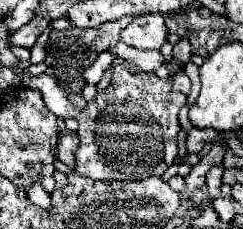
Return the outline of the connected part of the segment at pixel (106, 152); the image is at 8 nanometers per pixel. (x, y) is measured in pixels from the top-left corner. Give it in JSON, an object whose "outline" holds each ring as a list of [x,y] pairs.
{"outline":[[[116,64],[110,86],[96,94],[86,108],[76,108],[68,102],[66,92],[50,74],[22,76],[22,84],[42,92],[46,106],[62,118],[74,116],[80,122],[76,168],[80,176],[92,180],[146,180],[148,176],[162,176],[174,164],[178,154],[176,136],[180,130],[178,110],[186,104],[186,94],[174,92],[168,78],[158,78],[154,72],[132,74]]]}

